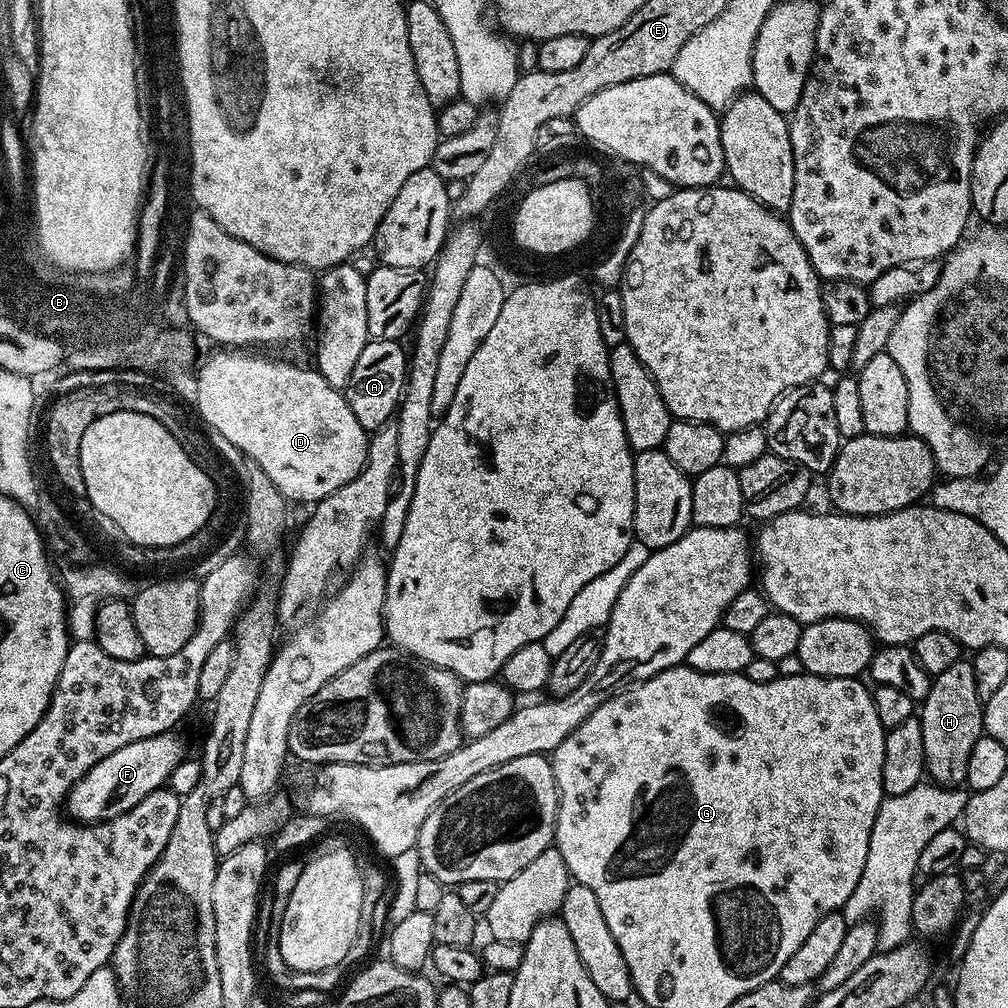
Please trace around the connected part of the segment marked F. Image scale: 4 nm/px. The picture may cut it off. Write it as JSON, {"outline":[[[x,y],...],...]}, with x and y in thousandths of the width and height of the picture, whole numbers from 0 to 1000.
{"outline":[[[171,726],[129,736],[129,740],[121,740],[121,744],[105,748],[101,756],[94,758],[68,784],[66,809],[80,817],[97,817],[109,812],[117,812],[117,808],[125,808],[125,804],[137,800],[137,796],[141,796],[145,788],[164,781],[169,768],[173,768],[173,760],[180,758],[184,752],[183,738]]]}

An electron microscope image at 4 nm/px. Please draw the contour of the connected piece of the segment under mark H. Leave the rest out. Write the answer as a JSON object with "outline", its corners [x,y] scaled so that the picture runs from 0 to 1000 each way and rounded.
{"outline":[[[959,654],[946,657],[946,661],[926,674],[919,692],[912,699],[911,709],[915,720],[917,760],[924,777],[938,782],[955,779],[958,756],[962,756],[962,744],[966,744],[966,736],[977,729],[976,700],[970,692],[966,665]]]}

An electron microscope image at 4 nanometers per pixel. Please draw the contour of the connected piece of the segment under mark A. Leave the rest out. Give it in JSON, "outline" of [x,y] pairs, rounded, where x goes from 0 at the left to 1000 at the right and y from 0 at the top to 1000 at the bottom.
{"outline":[[[366,336],[365,341],[359,343],[359,351],[355,351],[355,359],[351,359],[351,371],[347,371],[347,379],[339,388],[362,429],[368,431],[392,414],[405,376],[406,354],[396,337]]]}

